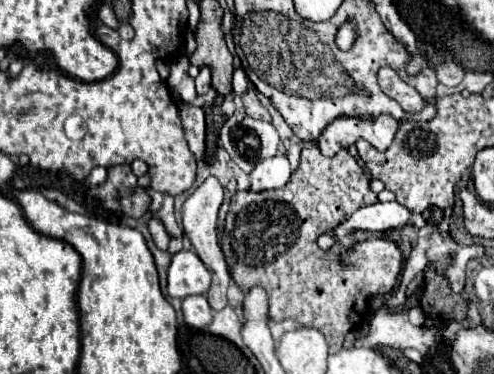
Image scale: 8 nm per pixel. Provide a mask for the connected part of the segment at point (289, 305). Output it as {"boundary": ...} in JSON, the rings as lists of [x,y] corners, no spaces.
{"boundary":[[[311,145],[307,147],[307,155],[301,157],[299,167],[293,171],[291,181],[283,189],[261,193],[237,191],[233,195],[221,235],[221,249],[225,253],[227,267],[243,291],[251,289],[253,285],[261,285],[267,291],[269,319],[293,319],[303,327],[317,327],[327,337],[329,353],[337,353],[343,347],[345,335],[361,321],[363,305],[367,307],[367,301],[373,295],[385,295],[397,287],[403,255],[401,249],[389,239],[367,237],[365,241],[341,249],[341,253],[333,253],[321,249],[317,245],[317,237],[325,233],[333,235],[335,227],[349,219],[351,213],[373,203],[377,203],[377,195],[369,189],[369,177],[347,149],[341,149],[329,159],[321,155],[317,145]]]}

